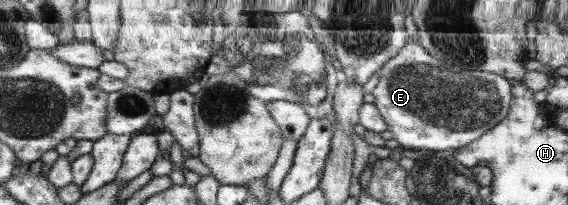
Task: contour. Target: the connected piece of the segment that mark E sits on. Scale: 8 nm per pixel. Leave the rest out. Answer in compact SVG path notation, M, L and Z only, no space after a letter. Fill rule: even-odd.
M416 35L410 37L407 45L403 46L396 56L389 58L376 74L378 82L371 92L372 104L401 150L460 149L460 146L476 141L487 130L500 127L500 122L509 112L509 102L512 100L512 84L508 79L490 72L462 70L443 63L440 59L434 60L430 53L418 44Z

